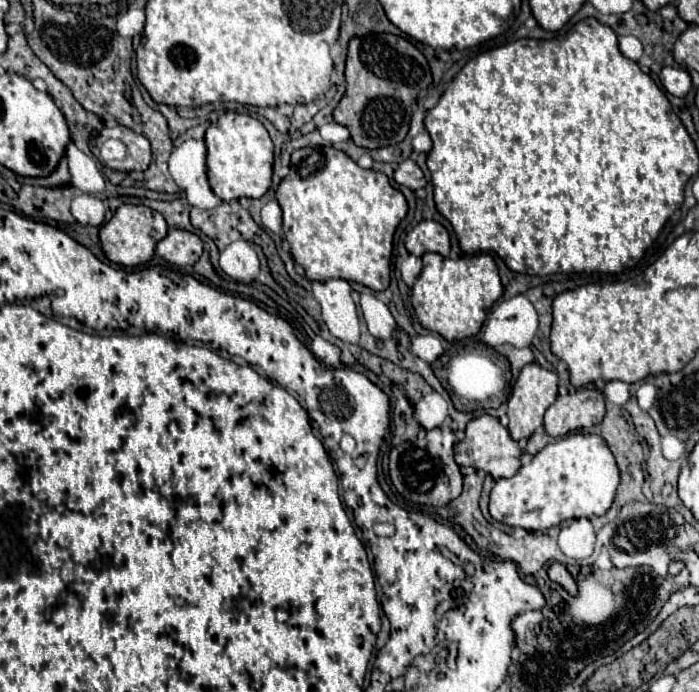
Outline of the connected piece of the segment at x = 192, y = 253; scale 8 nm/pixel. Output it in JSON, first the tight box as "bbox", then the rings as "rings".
{"bbox":[156,228,202,266],"rings":[[[170,228],[168,234],[156,244],[156,254],[176,266],[192,266],[202,254],[202,240],[194,232]]]}

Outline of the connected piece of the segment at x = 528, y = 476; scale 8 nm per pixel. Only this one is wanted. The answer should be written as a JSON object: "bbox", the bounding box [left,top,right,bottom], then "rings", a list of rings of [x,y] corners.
{"bbox":[490,434,618,530],"rings":[[[570,434],[540,450],[512,478],[500,478],[490,492],[490,514],[502,524],[526,530],[548,530],[568,518],[596,518],[608,512],[618,478],[618,466],[600,436]]]}

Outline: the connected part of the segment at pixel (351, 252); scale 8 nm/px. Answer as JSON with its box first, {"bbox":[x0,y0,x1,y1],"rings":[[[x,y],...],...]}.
{"bbox":[276,146,406,292],"rings":[[[332,146],[300,148],[292,152],[290,174],[280,182],[276,190],[276,202],[284,214],[282,232],[290,244],[290,254],[296,266],[304,270],[308,280],[326,282],[332,278],[342,278],[364,284],[374,292],[388,288],[392,238],[396,226],[406,216],[406,198],[402,192],[390,186],[386,174],[360,168],[350,156]]]}

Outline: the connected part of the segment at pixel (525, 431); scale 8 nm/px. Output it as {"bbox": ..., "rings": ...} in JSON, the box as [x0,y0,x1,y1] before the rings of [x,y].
{"bbox":[508,362,558,440],"rings":[[[536,362],[526,364],[520,370],[520,376],[518,376],[518,380],[516,380],[514,388],[512,388],[510,400],[508,400],[508,418],[510,418],[508,430],[510,430],[514,440],[530,438],[530,434],[538,426],[542,426],[542,416],[544,416],[546,408],[556,400],[556,390],[558,390],[558,376],[556,376],[556,372],[546,370],[540,364],[536,364]]]}

